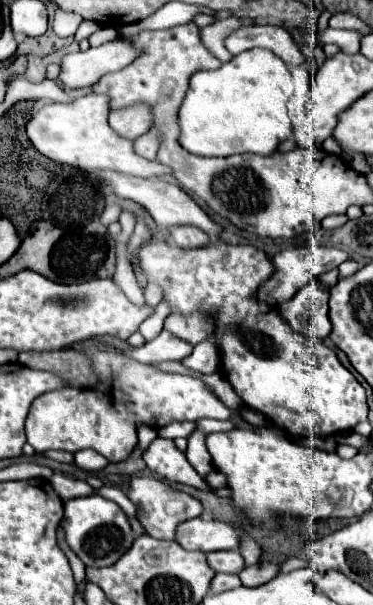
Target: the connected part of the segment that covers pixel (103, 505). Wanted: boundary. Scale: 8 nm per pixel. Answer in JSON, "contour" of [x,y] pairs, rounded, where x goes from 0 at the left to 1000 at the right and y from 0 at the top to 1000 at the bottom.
{"contour":[[[268,818],[204,821],[172,828],[172,858],[161,861],[172,891],[188,907],[220,924],[231,937],[290,937],[306,934],[354,901],[359,881],[349,874],[338,848],[306,831]]]}

